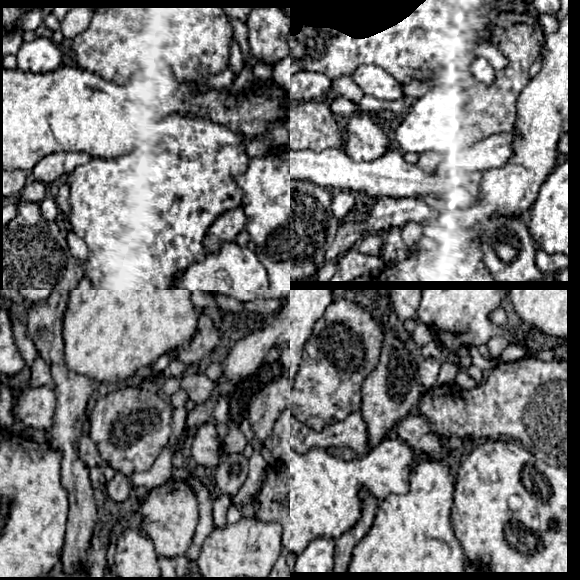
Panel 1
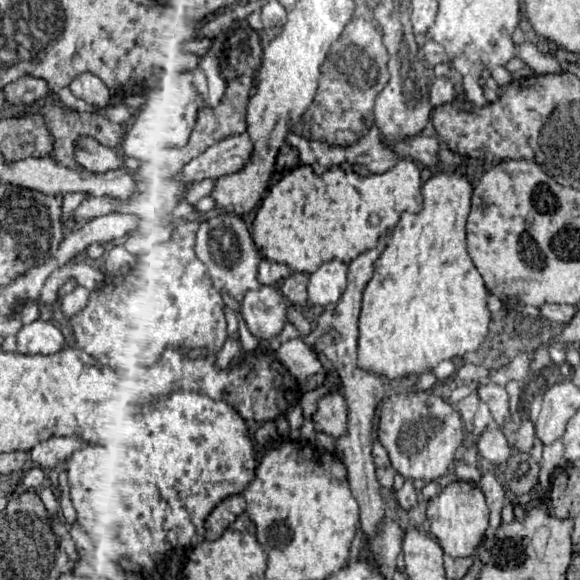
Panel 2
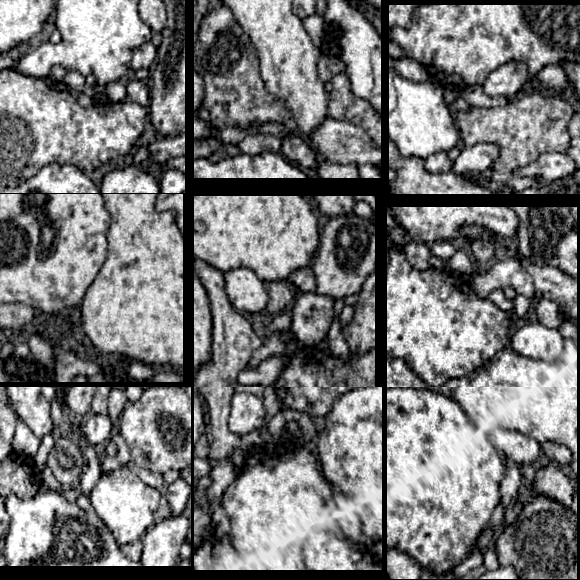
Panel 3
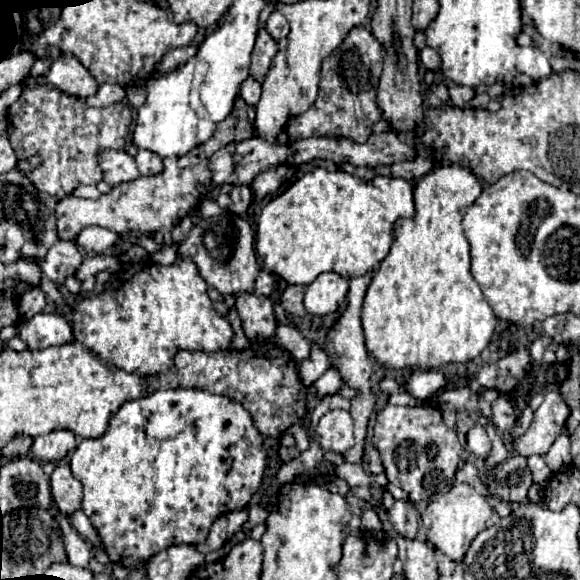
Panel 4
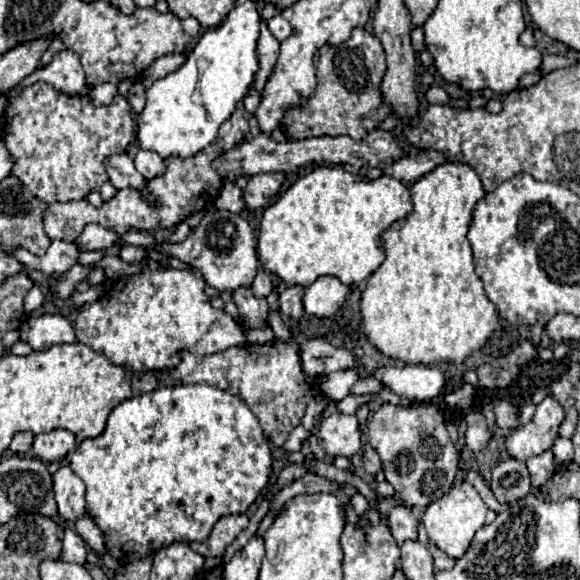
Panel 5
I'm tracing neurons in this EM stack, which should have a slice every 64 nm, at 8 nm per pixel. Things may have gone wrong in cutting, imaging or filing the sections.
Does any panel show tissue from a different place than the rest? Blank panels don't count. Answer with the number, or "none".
none

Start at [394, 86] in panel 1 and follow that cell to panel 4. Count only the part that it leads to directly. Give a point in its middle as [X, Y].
[67, 73]

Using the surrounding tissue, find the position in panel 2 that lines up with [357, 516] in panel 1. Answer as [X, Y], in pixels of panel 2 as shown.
[370, 235]

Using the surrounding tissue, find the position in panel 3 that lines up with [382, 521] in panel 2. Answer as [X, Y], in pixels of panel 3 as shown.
[198, 514]

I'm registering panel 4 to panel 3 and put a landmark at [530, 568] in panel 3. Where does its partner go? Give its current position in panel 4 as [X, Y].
[41, 566]

